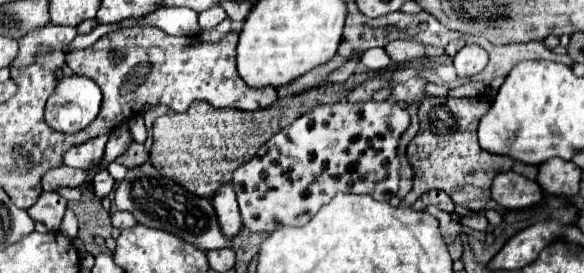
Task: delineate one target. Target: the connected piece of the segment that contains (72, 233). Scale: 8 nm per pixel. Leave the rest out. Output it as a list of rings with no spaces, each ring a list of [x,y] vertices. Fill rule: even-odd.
[[[71,208],[65,210],[65,218],[63,218],[63,224],[59,228],[63,234],[67,234],[71,240],[77,236],[77,218],[75,218],[75,212]]]

